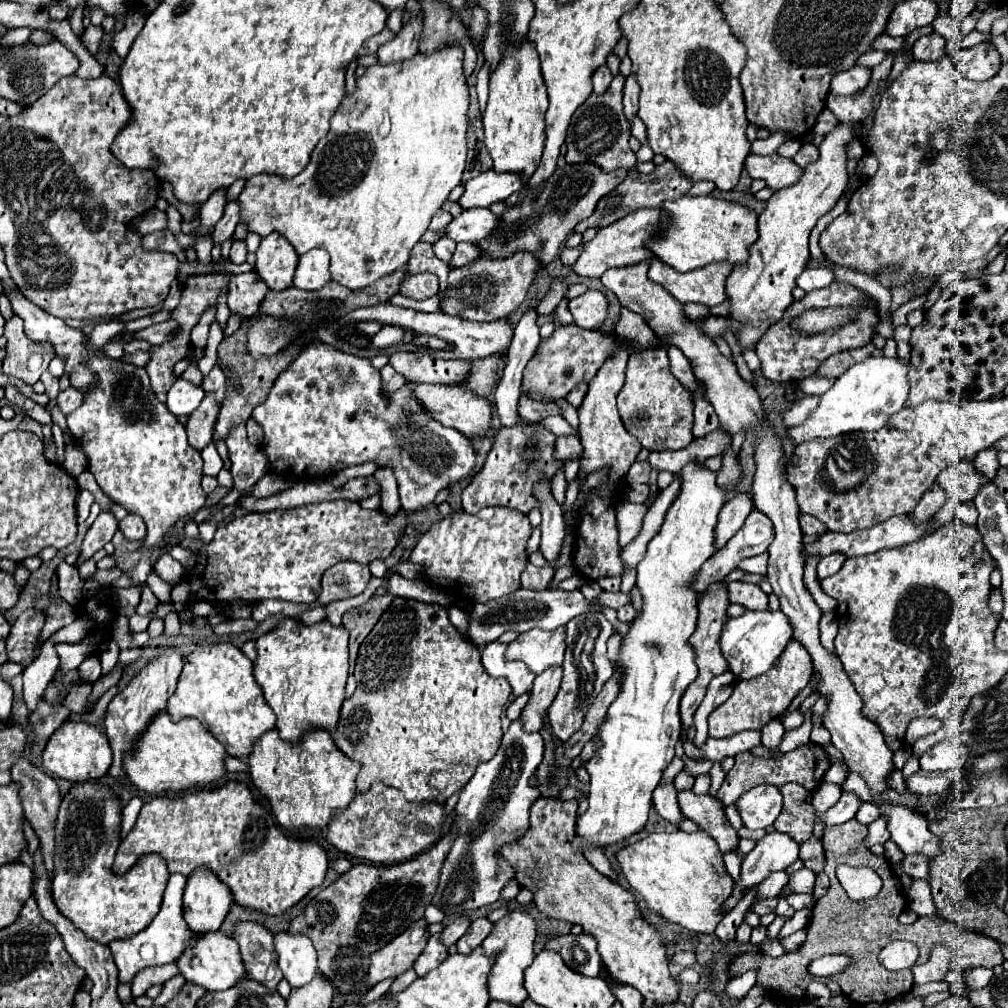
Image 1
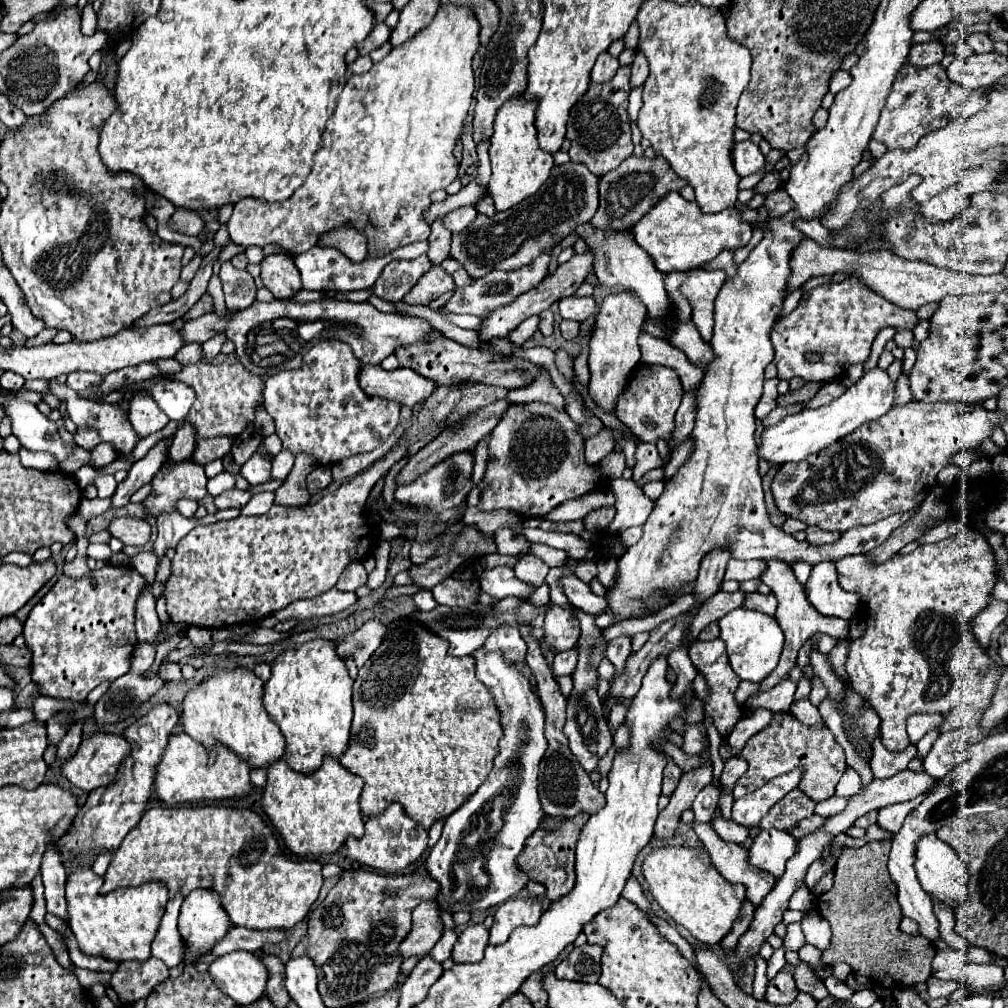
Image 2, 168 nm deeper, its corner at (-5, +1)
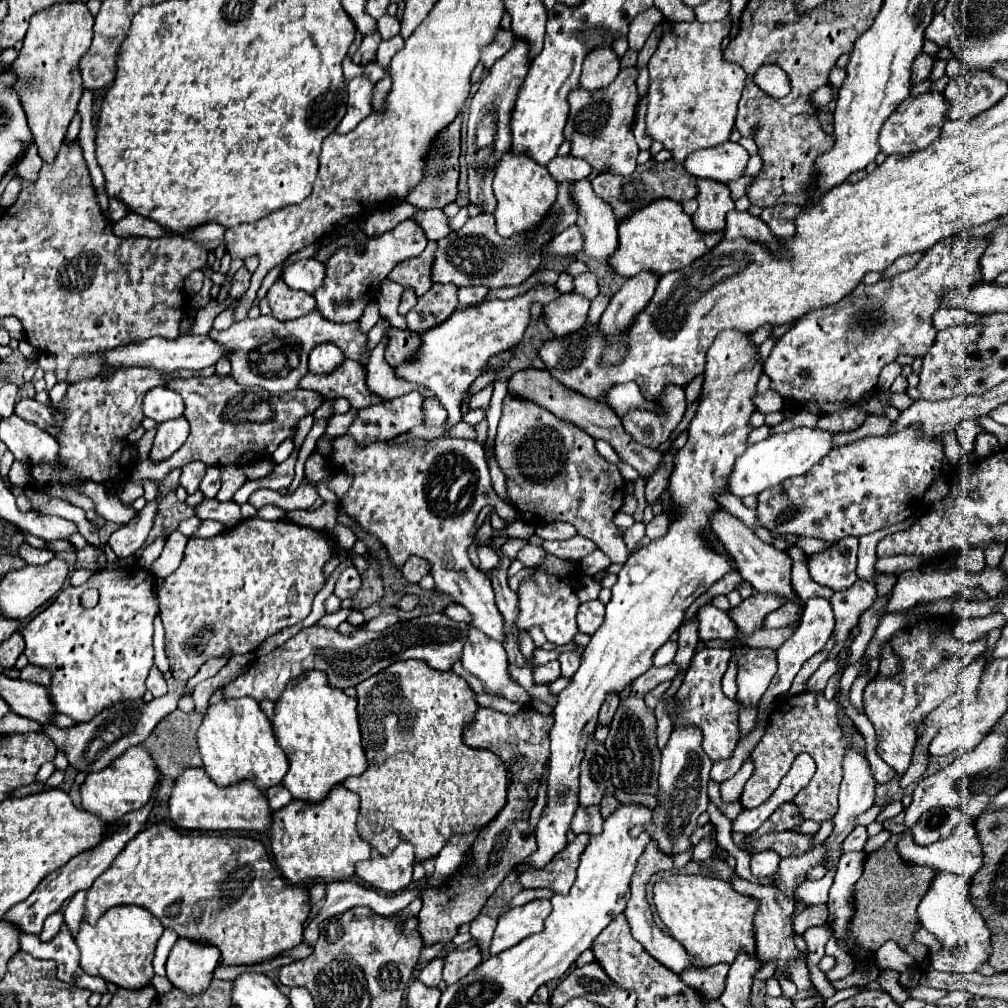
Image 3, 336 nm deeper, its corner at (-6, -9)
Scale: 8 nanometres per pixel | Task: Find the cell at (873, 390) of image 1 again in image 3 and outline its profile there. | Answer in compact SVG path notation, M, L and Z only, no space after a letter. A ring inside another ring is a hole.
M799 427L793 429L789 433L779 433L779 435L771 435L759 443L755 443L753 447L747 447L747 451L735 461L725 489L743 499L747 495L759 495L761 491L779 485L783 479L795 477L795 475L803 475L807 473L821 457L825 457L831 451L831 433L827 431L819 431L819 429L809 429L809 427Z

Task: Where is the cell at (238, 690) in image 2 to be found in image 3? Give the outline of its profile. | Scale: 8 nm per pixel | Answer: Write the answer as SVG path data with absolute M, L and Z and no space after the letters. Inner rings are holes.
M249 697L224 699L211 705L199 727L197 741L203 767L209 779L219 787L229 787L249 779L257 789L267 791L269 787L279 785L289 771L287 755L279 747L269 719L259 709L259 703Z

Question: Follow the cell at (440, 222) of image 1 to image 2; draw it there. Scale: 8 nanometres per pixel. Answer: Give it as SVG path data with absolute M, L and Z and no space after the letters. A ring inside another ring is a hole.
M442 219L434 221L432 223L432 233L428 237L430 241L430 249L428 249L428 257L430 261L434 261L434 265L440 265L444 257L448 257L448 251L450 251L450 239L452 239L452 233L444 227Z

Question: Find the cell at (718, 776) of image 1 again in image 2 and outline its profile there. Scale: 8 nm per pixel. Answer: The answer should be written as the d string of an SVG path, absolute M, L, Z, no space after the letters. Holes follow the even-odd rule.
M714 815L710 823L712 823L714 831L716 831L722 839L726 839L726 841L744 843L744 841L748 839L748 835L750 835L750 829L748 829L748 827L736 823L736 821L732 821L732 819L724 819L722 815Z

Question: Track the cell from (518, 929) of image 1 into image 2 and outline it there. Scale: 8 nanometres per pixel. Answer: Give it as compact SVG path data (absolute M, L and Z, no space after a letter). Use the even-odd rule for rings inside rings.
M514 899L498 907L494 915L494 925L490 929L490 943L506 943L510 933L522 925L536 925L542 917L542 903L536 899Z

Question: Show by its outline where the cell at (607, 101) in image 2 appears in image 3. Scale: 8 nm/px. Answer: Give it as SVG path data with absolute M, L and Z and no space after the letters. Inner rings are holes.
M627 67L619 71L617 79L611 85L597 91L577 87L567 97L569 119L565 125L565 137L571 143L571 155L591 163L595 173L603 173L607 167L611 167L613 173L625 177L635 171L635 159L639 153L639 147L633 137L635 105L639 101L635 79L637 69Z

